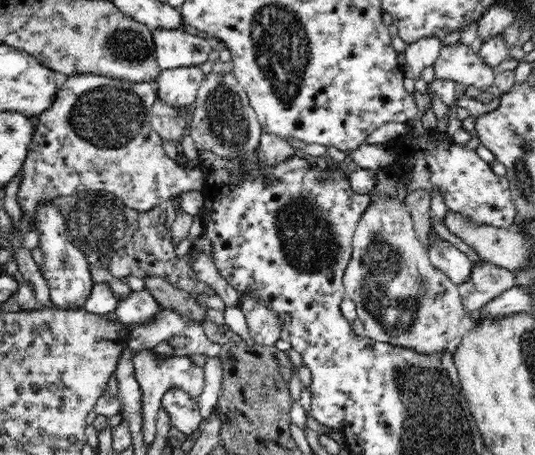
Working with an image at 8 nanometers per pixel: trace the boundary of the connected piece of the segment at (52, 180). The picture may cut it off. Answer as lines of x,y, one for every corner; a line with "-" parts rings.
71,75
63,77
55,104
38,117
33,130
17,200
23,214
34,218
40,206
63,196
77,195
85,190
106,190
120,197
133,211
148,212
166,202
170,196
184,192
202,191
207,175
199,166
186,169
170,159
162,147
160,135
152,128
151,109
157,96
154,82
128,83
128,81
97,75

